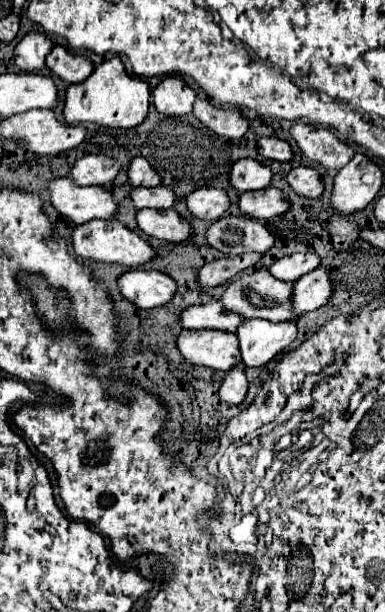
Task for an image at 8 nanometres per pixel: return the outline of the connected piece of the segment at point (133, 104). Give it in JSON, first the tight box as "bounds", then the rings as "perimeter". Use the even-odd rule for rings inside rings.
{"bounds":[65,57,149,127],"perimeter":[[[119,57],[103,61],[95,71],[77,85],[69,85],[65,99],[65,119],[71,125],[77,123],[97,123],[103,127],[135,127],[149,113],[149,83],[143,79],[133,79],[127,75]]]}

